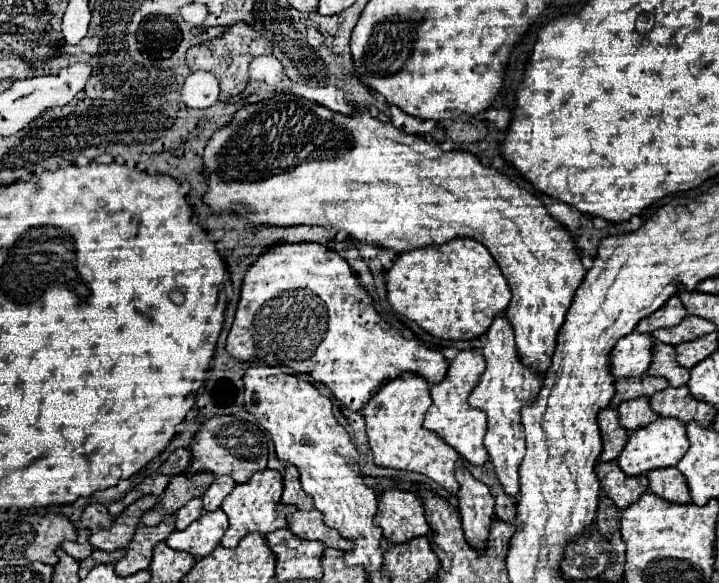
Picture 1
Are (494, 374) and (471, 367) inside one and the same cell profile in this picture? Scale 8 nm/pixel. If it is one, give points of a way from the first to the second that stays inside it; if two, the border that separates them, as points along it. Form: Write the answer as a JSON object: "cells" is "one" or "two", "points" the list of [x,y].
{"cells":"two","points":[[481,347],[486,367],[483,374],[478,378],[477,384],[473,387],[468,402],[473,407],[482,409],[487,414],[487,428]]}

